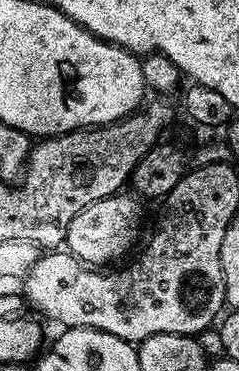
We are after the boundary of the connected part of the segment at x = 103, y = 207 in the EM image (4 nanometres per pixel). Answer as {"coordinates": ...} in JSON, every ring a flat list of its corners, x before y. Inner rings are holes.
{"coordinates":[[115,194,100,202,92,202,92,206,80,210,80,214,72,218,64,244,77,260,87,266,106,266,109,260,124,255,133,246,142,224,142,208,133,195,126,195]]}

